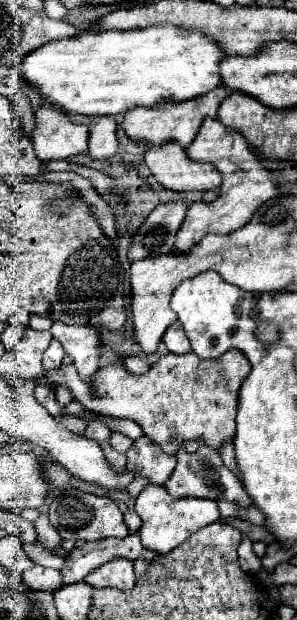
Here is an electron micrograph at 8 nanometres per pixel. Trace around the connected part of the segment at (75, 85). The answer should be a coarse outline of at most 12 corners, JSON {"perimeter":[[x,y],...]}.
{"perimeter":[[176,25],[86,31],[24,59],[66,113],[124,115],[222,85]]}

